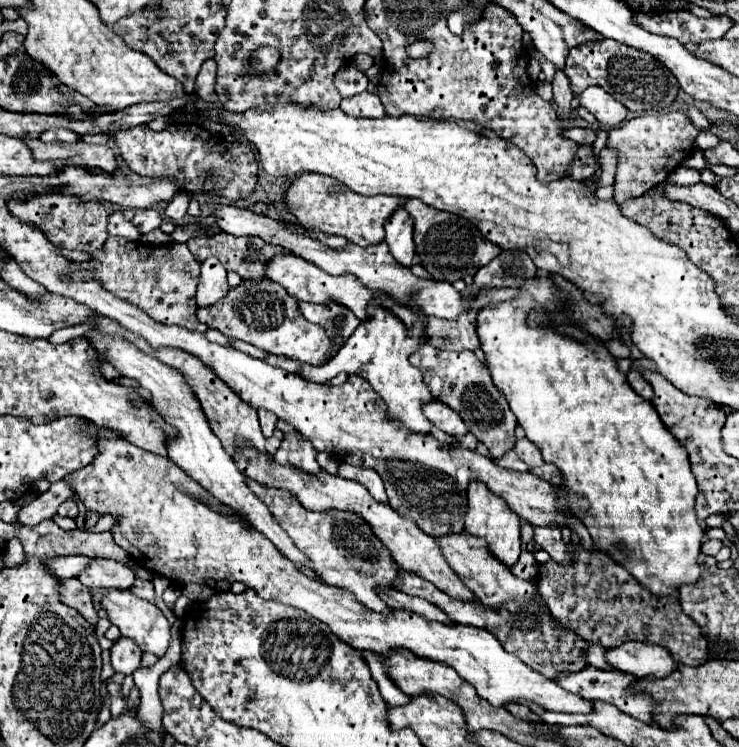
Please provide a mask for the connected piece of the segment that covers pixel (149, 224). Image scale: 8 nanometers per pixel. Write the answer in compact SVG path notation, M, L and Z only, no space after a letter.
M140 209L140 211L136 211L132 223L138 227L140 233L148 233L148 231L154 231L160 227L162 215L156 209Z

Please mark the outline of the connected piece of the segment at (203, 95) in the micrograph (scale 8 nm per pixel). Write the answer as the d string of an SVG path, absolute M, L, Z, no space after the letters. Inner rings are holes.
M206 59L198 77L196 77L196 95L204 101L216 101L214 81L216 81L216 61Z

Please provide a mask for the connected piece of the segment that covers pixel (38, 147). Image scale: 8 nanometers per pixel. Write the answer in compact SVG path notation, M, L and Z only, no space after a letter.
M26 139L30 145L34 159L38 161L56 161L78 165L84 169L98 167L106 173L114 173L120 165L114 151L106 145L88 145L84 141L78 143L42 143L40 139Z

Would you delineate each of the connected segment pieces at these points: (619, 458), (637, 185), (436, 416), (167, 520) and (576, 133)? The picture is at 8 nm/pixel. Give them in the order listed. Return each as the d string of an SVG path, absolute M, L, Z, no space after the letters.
M538 275L522 285L522 293L516 299L480 309L476 333L480 337L480 349L486 353L490 375L494 385L508 399L526 437L540 449L544 461L554 463L560 469L564 479L562 487L570 495L584 497L590 503L586 511L574 509L576 517L588 527L594 547L624 565L654 595L672 595L680 585L696 583L696 579L700 579L698 555L706 537L694 511L698 483L690 471L688 455L664 423L660 423L652 403L632 391L626 375L618 371L614 357L604 345L576 343L552 329L546 331L542 327L526 325L526 315L532 307L564 311L558 301L562 299L558 299L558 289L552 281Z
M652 111L624 121L620 127L608 131L606 147L618 153L618 167L614 179L614 201L624 203L638 199L650 187L664 181L678 165L694 153L698 129L680 111Z
M436 399L428 405L424 405L424 415L444 433L454 435L454 437L462 437L466 435L466 427L464 421L460 419L460 415L456 415L456 411L452 411L450 407L446 407L444 403L438 403Z
M100 439L100 453L94 461L70 473L68 479L88 511L98 511L100 515L110 513L116 519L112 533L118 545L126 549L140 567L168 577L176 587L186 583L206 585L218 579L230 583L242 581L264 599L278 599L280 603L304 609L308 615L324 621L338 639L354 649L386 655L400 647L418 657L444 663L496 707L506 707L508 703L536 703L542 709L558 713L588 713L594 707L592 701L568 693L556 681L532 671L518 655L504 651L500 641L484 629L444 625L410 611L380 615L354 599L350 591L306 577L292 567L260 531L230 513L224 503L212 499L204 487L198 489L198 483L166 457L132 447L132 443L124 439Z
M581 127L567 129L562 135L577 142L579 145L592 144L596 139L596 131Z

